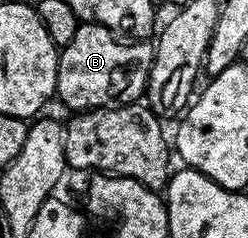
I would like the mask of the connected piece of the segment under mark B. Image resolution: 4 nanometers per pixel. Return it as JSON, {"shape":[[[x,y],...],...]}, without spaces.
{"shape":[[[79,24],[76,35],[72,35],[72,43],[61,46],[58,55],[57,100],[62,100],[70,111],[104,109],[137,102],[145,94],[153,62],[154,45],[149,40],[127,43],[103,25]]]}

